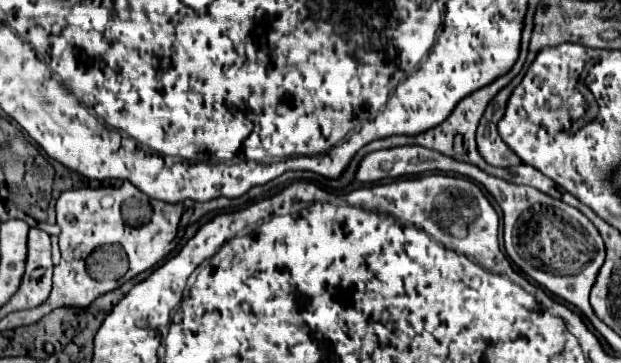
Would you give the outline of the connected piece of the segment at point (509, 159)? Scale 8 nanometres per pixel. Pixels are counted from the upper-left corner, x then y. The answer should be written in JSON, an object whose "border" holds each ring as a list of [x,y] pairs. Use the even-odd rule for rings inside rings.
{"border":[[[476,134],[476,144],[480,156],[492,166],[508,168],[520,164],[520,158],[512,154],[512,150],[502,142],[498,134]]]}

